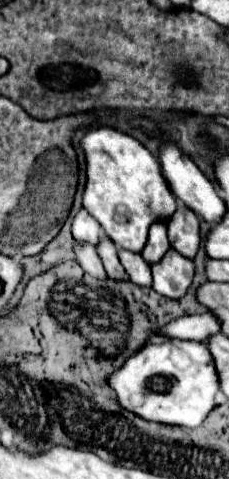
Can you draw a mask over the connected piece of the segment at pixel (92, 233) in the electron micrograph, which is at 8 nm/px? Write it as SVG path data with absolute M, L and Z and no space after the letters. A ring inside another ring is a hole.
M81 209L77 213L77 217L73 219L73 237L77 243L89 243L93 247L97 247L101 243L101 239L105 237L101 225L85 211Z

